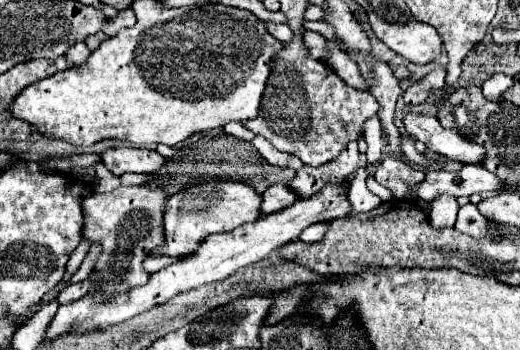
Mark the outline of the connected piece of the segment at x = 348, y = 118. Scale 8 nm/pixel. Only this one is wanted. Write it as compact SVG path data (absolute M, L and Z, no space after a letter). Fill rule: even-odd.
M300 37L284 43L284 49L272 61L272 73L260 103L258 119L246 121L244 127L266 137L276 149L296 155L302 163L318 167L336 159L350 141L358 141L364 123L378 111L376 99L344 83L322 61L306 55Z

